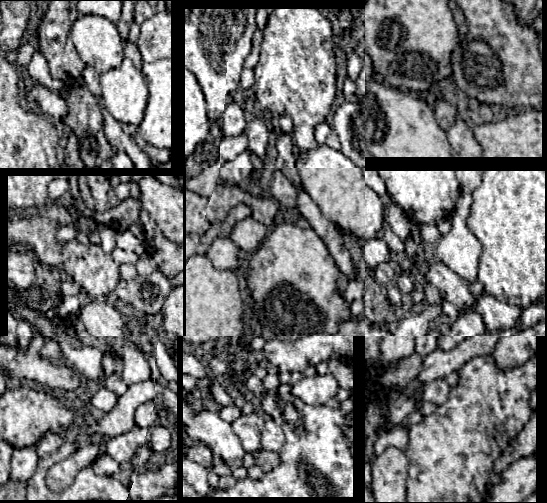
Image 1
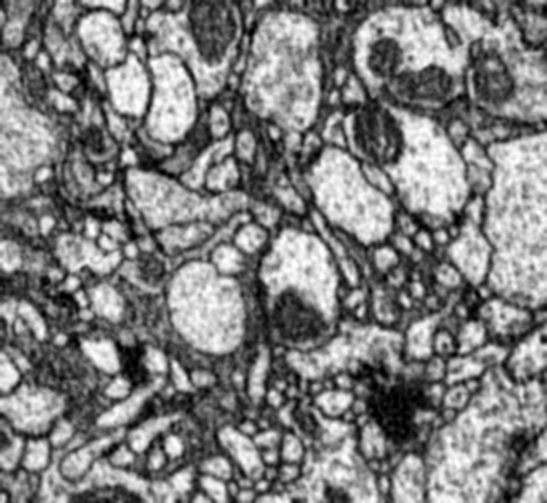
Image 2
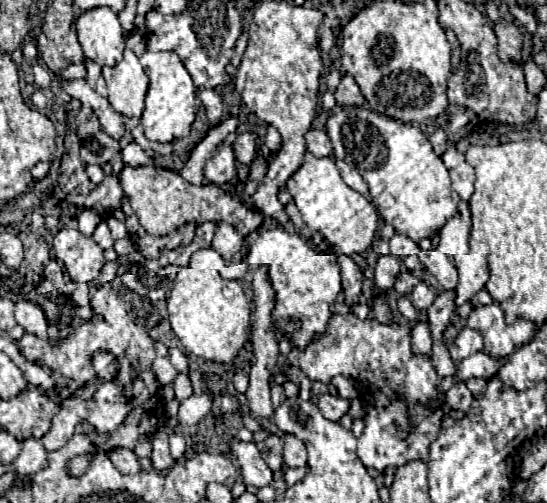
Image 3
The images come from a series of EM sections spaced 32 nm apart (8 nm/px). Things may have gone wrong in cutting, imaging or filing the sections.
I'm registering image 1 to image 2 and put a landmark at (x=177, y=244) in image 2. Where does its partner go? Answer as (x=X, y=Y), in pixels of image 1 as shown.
(x=174, y=265)

